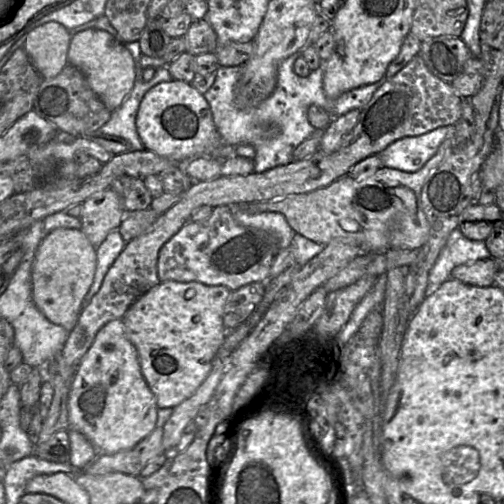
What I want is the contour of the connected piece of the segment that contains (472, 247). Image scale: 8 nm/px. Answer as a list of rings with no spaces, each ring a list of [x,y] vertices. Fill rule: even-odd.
[[[457,227],[450,233],[429,273],[429,286],[436,290],[451,278],[451,271],[455,267],[490,257],[491,254],[484,241],[474,241],[466,238]]]

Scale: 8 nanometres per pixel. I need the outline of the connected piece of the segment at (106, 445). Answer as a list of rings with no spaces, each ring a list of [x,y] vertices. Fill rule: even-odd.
[[[123,319],[108,322],[97,333],[78,365],[67,406],[70,429],[82,433],[99,453],[131,449],[155,429],[156,399],[142,375],[138,351],[126,335]]]

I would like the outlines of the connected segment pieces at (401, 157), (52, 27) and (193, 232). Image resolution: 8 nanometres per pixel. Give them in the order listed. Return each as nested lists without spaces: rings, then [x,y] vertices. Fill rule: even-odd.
[[[447,126],[438,127],[418,136],[398,139],[388,145],[378,156],[382,166],[403,172],[416,172],[431,159],[446,138]]]
[[[58,22],[35,26],[27,34],[22,48],[43,79],[57,76],[68,64],[71,35]]]
[[[231,206],[213,208],[212,215],[200,222],[189,220],[161,248],[158,256],[158,276],[161,282],[201,282],[223,285],[234,291],[253,282],[266,283],[274,258],[280,251],[276,239],[269,233],[238,223]]]

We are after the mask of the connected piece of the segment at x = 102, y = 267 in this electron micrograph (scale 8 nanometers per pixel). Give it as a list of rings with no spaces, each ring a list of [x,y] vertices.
[[[115,229],[112,230],[101,245],[96,248],[97,266],[94,281],[82,302],[82,310],[89,305],[93,297],[101,288],[108,270],[118,258],[125,245],[126,242],[120,234],[119,229]]]

